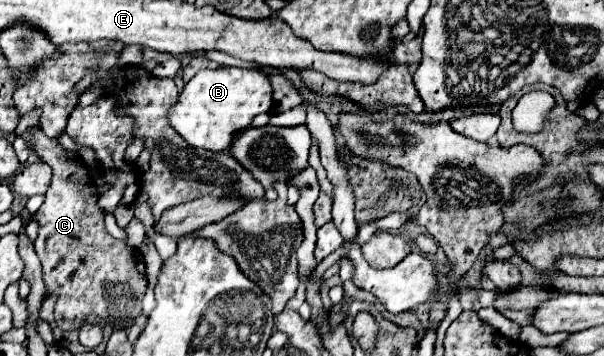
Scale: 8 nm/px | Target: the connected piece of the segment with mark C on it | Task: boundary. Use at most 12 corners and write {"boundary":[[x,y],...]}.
{"boundary":[[34,129],[52,167],[34,249],[56,325],[132,327],[142,255],[106,231],[78,153]]}

